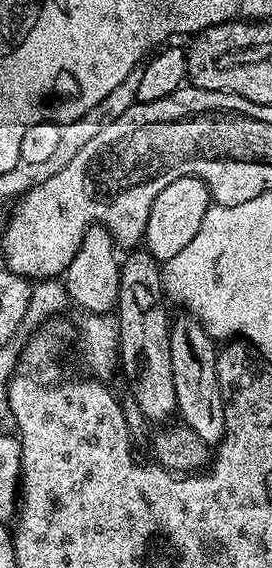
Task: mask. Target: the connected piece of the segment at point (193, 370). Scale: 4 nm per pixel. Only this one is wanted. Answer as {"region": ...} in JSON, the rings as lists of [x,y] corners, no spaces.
{"region":[[[184,317],[169,329],[171,345],[171,377],[175,379],[175,401],[180,422],[186,423],[204,443],[216,445],[225,436],[225,402],[217,376],[215,340],[203,330],[200,323]]]}

